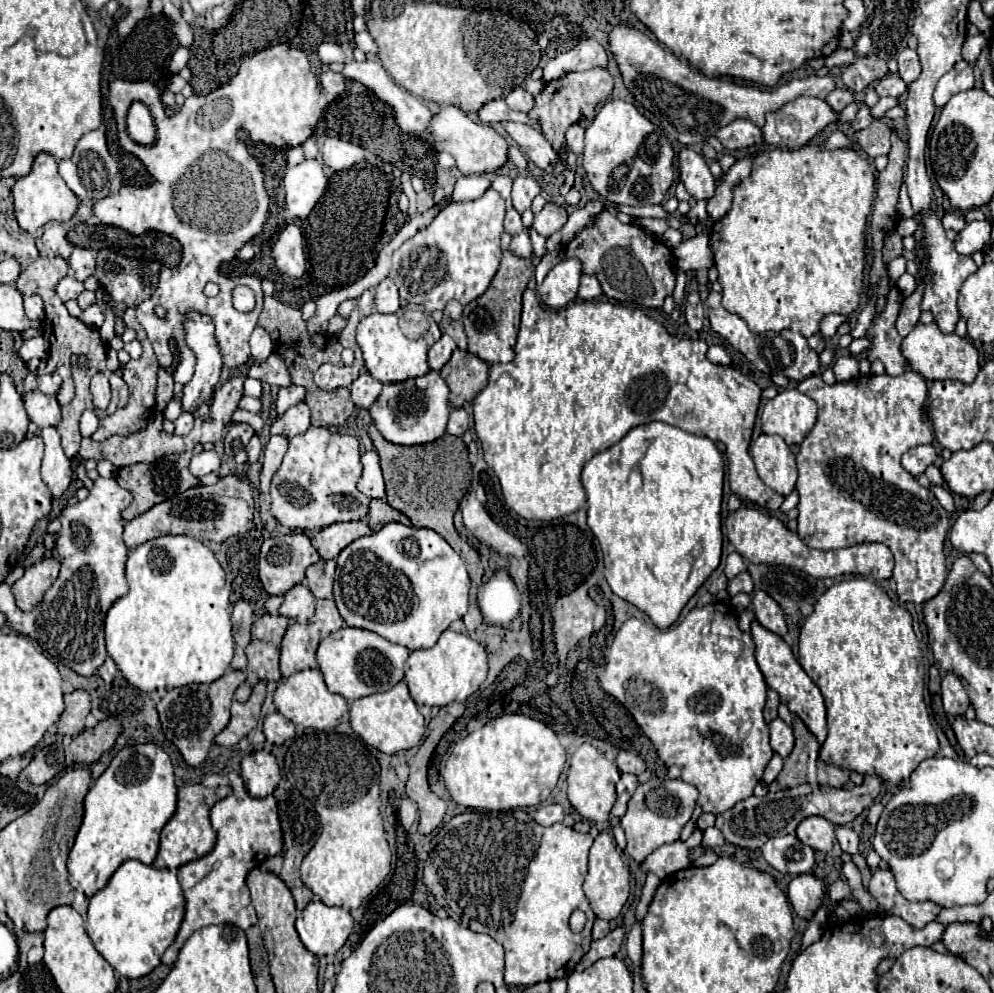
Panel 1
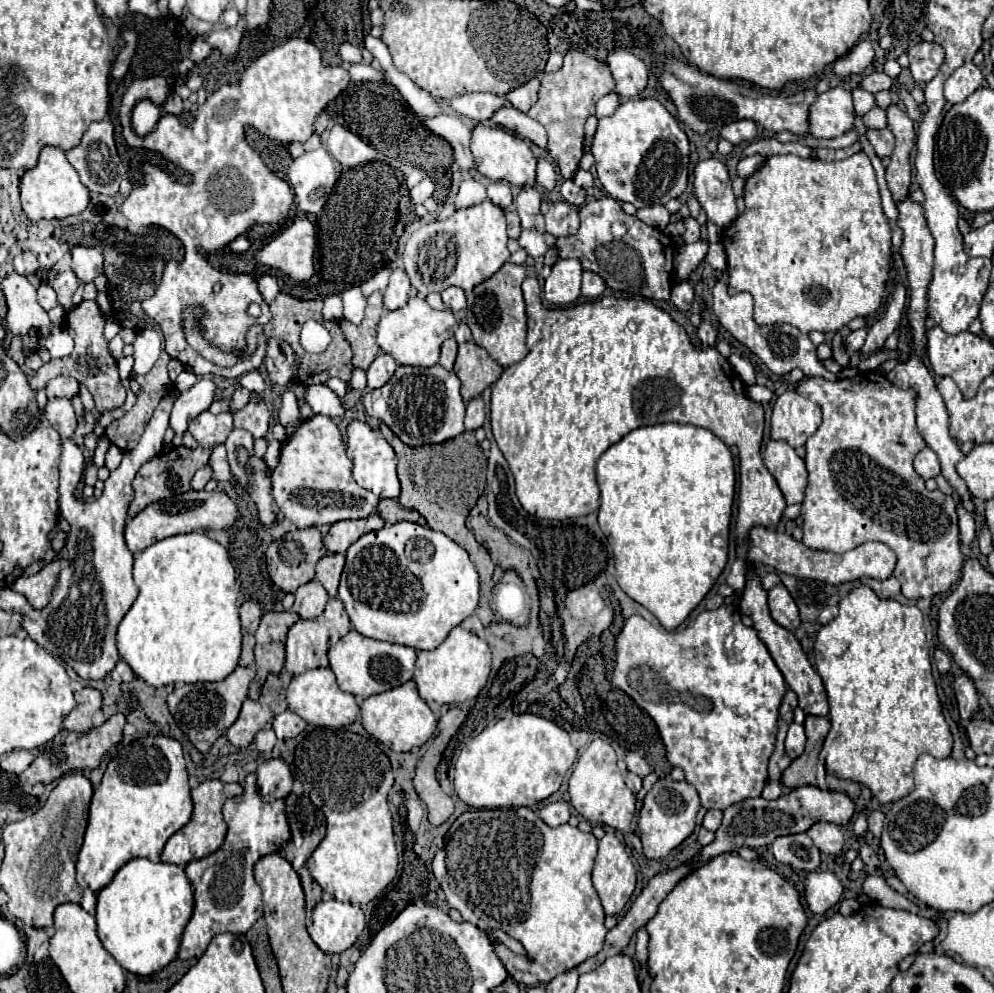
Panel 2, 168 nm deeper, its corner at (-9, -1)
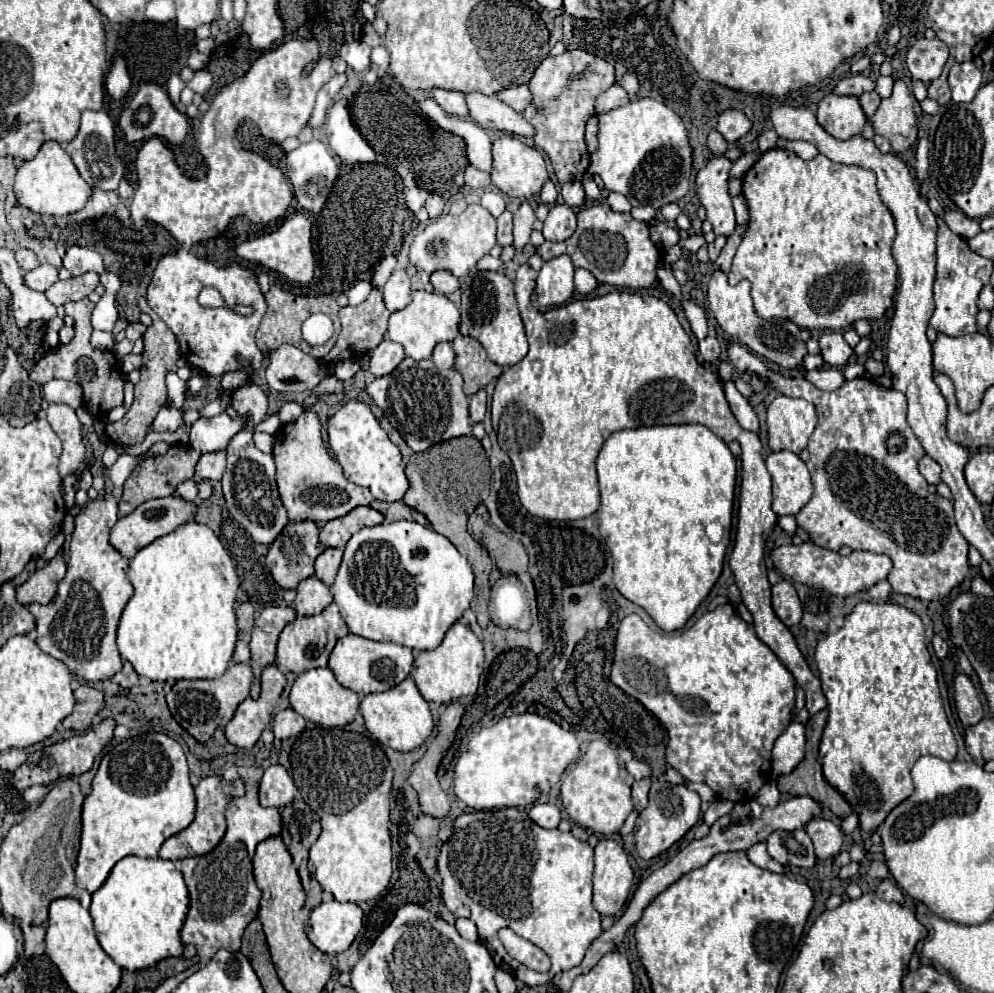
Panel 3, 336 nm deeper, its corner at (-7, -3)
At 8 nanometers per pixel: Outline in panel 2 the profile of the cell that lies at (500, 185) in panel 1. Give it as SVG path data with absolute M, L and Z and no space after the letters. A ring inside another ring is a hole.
M491 182L487 186L487 198L501 206L503 210L507 210L511 206L511 200L513 200L513 192L511 192L511 186L507 182Z

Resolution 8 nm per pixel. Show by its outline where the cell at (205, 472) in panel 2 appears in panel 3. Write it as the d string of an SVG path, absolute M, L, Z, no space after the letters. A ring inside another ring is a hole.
M191 478L191 480L185 480L179 488L177 488L177 496L185 498L185 500L195 500L197 498L197 480Z

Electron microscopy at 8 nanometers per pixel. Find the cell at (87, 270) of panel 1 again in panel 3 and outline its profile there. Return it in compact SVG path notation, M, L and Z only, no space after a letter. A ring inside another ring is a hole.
M71 246L63 256L63 266L73 276L83 276L87 272L97 272L97 274L105 272L103 258L95 250L83 246Z

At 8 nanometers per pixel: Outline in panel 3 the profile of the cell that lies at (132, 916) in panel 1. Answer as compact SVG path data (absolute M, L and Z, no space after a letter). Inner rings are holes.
M125 856L105 884L93 894L89 912L101 948L125 970L145 970L169 956L181 956L181 926L189 910L189 892L183 874L171 860Z

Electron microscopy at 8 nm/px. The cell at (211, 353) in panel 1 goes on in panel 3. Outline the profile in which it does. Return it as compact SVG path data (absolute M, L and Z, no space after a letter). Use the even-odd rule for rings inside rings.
M163 406L159 410L159 414L155 416L155 422L151 424L151 430L157 432L177 432L185 422L183 422L183 410L181 408L173 408L173 406Z

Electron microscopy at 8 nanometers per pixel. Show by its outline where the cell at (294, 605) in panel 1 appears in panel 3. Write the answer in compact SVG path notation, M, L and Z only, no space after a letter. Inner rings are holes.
M311 576L297 586L297 598L293 602L293 608L299 616L315 616L321 614L323 608L331 602L333 596L329 592L329 586L319 582L319 578Z

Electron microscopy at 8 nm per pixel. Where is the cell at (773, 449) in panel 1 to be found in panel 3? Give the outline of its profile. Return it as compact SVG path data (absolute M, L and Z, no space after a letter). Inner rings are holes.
M779 450L767 456L767 470L773 478L773 510L779 516L797 514L813 494L805 462L789 450Z

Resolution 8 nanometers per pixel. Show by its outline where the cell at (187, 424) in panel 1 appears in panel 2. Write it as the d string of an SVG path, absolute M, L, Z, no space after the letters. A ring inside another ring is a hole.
M205 410L189 424L189 432L203 448L215 448L217 444L223 444L231 430L233 430L233 416L229 412L211 414L209 410Z

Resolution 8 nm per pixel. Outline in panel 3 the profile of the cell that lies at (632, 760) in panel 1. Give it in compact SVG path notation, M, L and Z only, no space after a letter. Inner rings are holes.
M631 760L631 762L627 764L627 770L633 774L635 780L641 780L641 778L651 776L651 768L649 768L645 762L641 762L641 760Z

